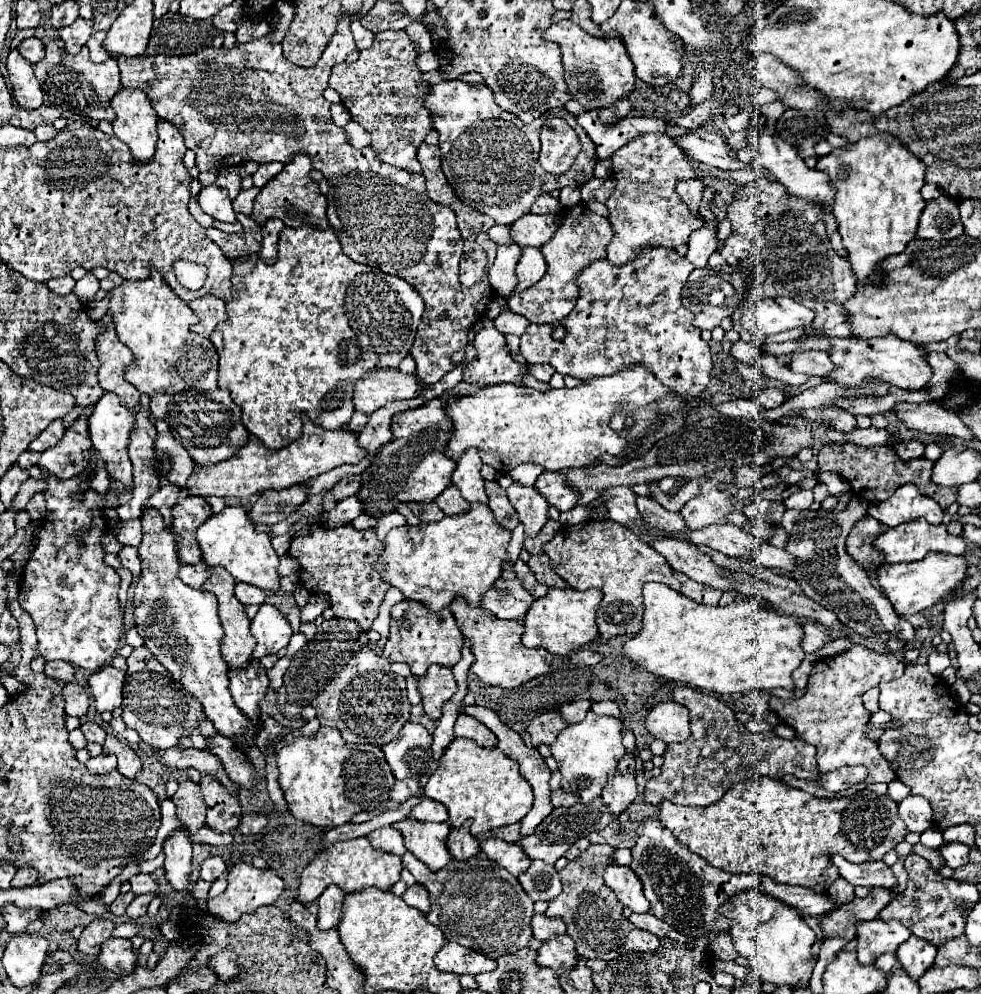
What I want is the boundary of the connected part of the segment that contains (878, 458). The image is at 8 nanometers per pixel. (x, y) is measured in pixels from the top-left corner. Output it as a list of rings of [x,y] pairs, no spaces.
[[[832,443],[832,445],[824,445],[818,453],[818,471],[834,471],[838,475],[842,475],[852,491],[870,501],[870,503],[878,503],[878,501],[886,501],[892,497],[892,493],[906,485],[912,483],[918,487],[918,491],[934,501],[940,503],[942,509],[948,509],[954,501],[956,501],[956,487],[940,487],[934,485],[930,481],[932,475],[932,463],[922,459],[914,459],[914,461],[900,461],[894,447],[892,445],[876,445],[876,447],[860,447],[856,443]]]

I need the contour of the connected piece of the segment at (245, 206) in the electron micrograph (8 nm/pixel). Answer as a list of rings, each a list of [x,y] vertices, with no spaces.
[[[252,187],[248,191],[240,191],[240,195],[234,199],[234,213],[244,213],[244,215],[250,215],[252,211],[252,203],[254,203],[254,197],[258,195],[258,187]]]

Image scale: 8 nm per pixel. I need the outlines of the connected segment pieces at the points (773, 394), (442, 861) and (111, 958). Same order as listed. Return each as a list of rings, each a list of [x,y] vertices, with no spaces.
[[[764,389],[760,393],[760,405],[764,409],[774,409],[774,407],[780,407],[782,403],[786,401],[786,395],[782,389]]]
[[[404,819],[392,827],[404,835],[406,849],[432,871],[438,871],[452,861],[452,855],[446,849],[446,835],[450,833],[446,823],[422,823],[416,819]]]
[[[108,939],[102,945],[98,963],[120,977],[126,977],[136,969],[138,957],[136,957],[132,943],[128,939]]]

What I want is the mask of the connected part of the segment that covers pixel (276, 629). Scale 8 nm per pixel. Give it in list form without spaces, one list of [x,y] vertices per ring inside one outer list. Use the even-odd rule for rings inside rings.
[[[260,605],[254,621],[252,635],[256,639],[256,647],[252,651],[254,659],[260,659],[270,653],[278,653],[290,641],[290,623],[274,605]]]

